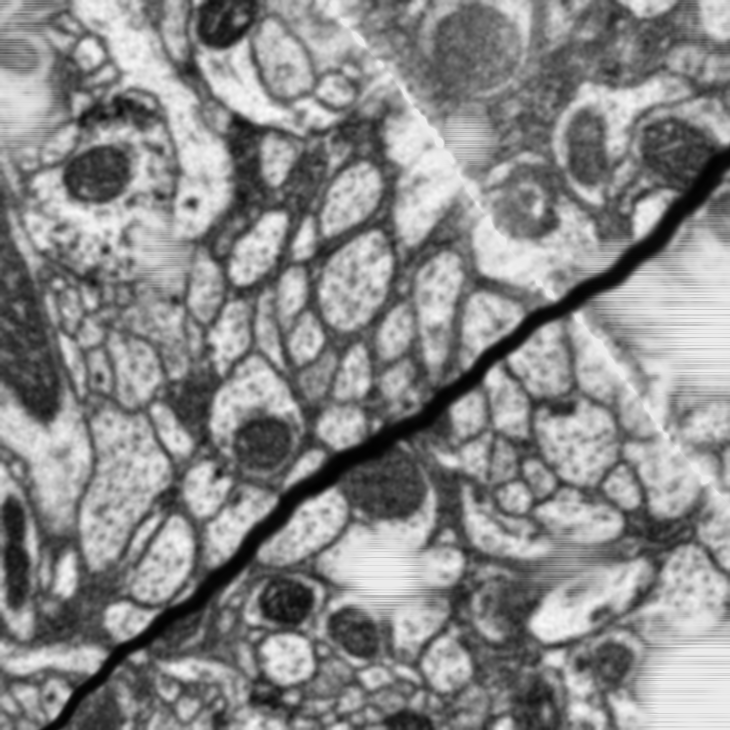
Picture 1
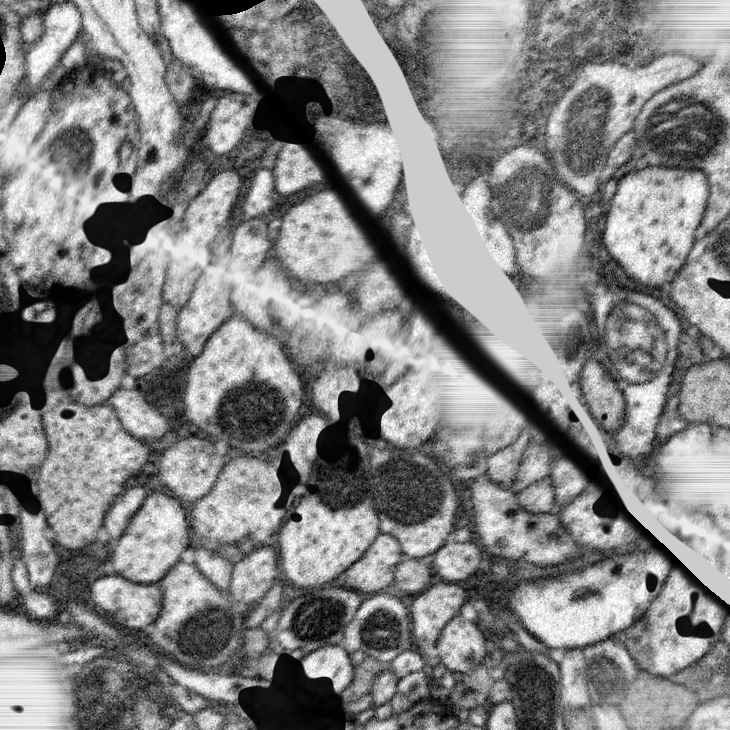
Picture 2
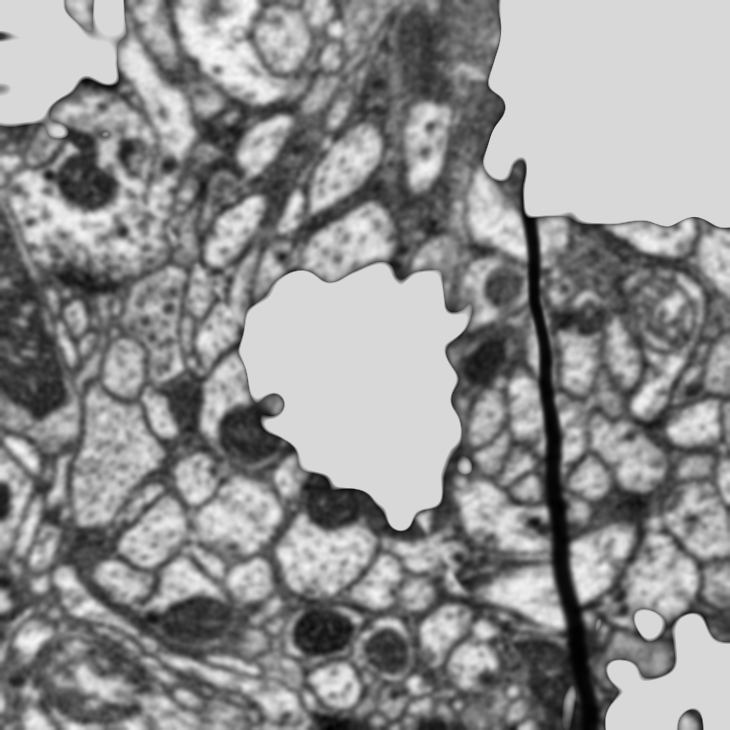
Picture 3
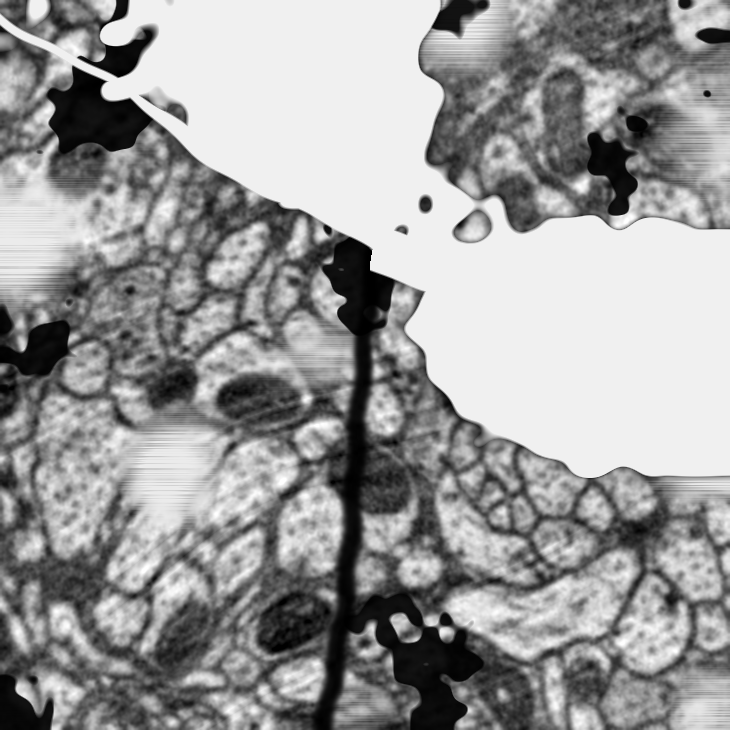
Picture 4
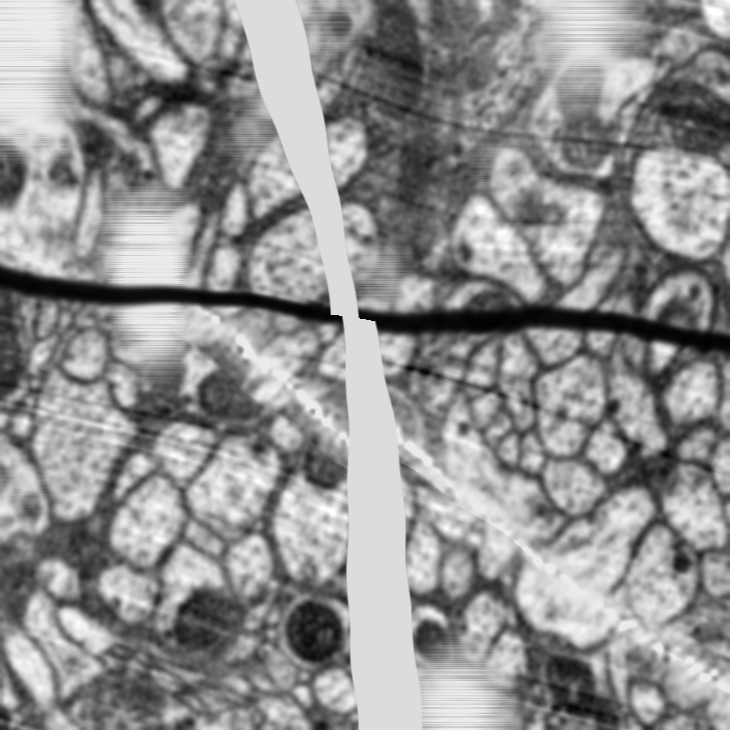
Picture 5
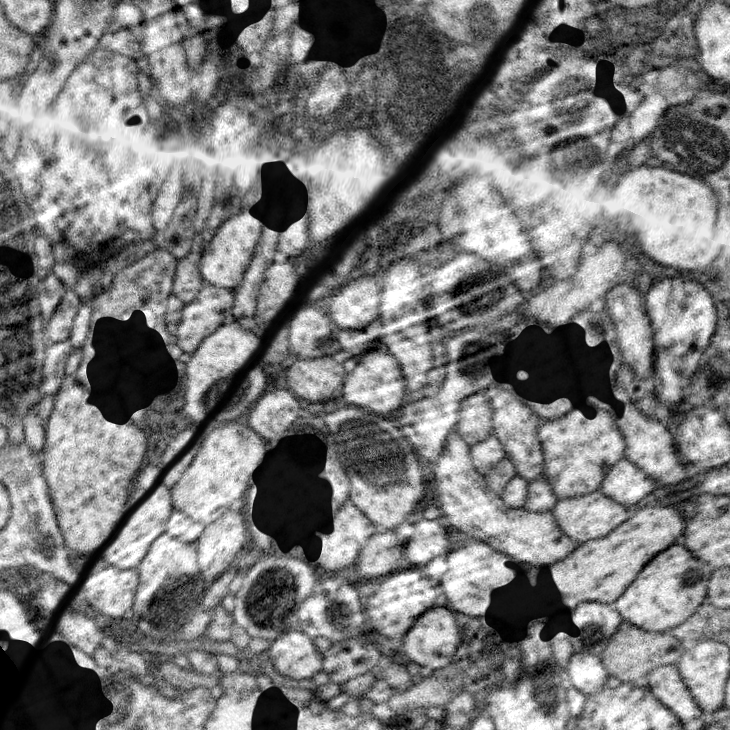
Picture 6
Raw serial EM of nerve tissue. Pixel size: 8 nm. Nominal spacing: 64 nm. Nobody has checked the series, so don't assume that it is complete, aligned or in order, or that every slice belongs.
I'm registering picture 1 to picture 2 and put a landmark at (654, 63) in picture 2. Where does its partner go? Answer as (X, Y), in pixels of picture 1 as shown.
(641, 84)

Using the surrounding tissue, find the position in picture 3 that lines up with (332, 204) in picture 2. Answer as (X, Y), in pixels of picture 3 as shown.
(348, 228)

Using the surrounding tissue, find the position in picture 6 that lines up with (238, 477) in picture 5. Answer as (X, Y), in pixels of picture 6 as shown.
(221, 467)

